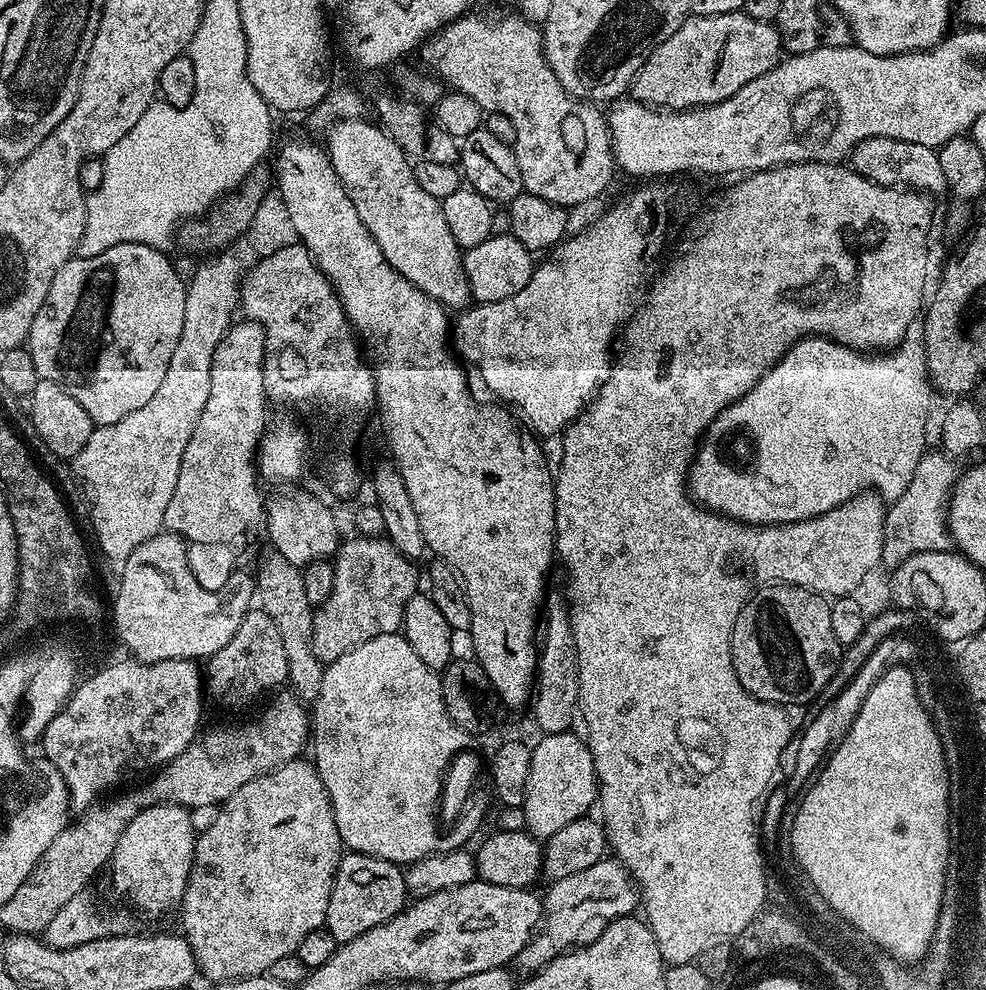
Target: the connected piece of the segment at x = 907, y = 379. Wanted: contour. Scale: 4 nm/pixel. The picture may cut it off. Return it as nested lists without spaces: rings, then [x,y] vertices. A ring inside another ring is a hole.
[[[912,328],[912,336],[908,336],[908,344],[904,344],[904,352],[888,354],[888,359],[860,360],[860,356],[852,356],[852,352],[844,352],[844,348],[836,348],[836,344],[824,344],[824,340],[812,340],[812,344],[800,344],[800,348],[796,348],[796,352],[792,352],[792,356],[788,356],[788,360],[784,360],[784,364],[780,364],[780,368],[776,368],[776,372],[772,372],[772,376],[768,376],[768,380],[764,380],[764,384],[760,384],[760,388],[756,388],[756,392],[752,392],[752,396],[748,396],[748,400],[744,400],[744,404],[736,404],[736,408],[732,408],[732,412],[724,412],[724,416],[720,416],[720,420],[716,420],[716,428],[712,428],[712,436],[708,436],[708,444],[704,444],[704,452],[700,452],[700,468],[696,468],[696,472],[692,472],[692,488],[696,488],[695,503],[699,507],[707,508],[709,512],[715,512],[729,520],[738,520],[741,524],[763,526],[765,524],[797,524],[800,520],[821,516],[826,514],[826,510],[834,510],[847,500],[853,500],[860,493],[869,490],[875,492],[885,502],[894,501],[906,493],[914,470],[917,469],[919,460],[925,454],[924,439],[928,436],[928,411],[932,408],[932,396],[934,397],[934,389],[928,378],[928,367],[924,357],[923,328],[919,332],[916,332],[916,328]]]

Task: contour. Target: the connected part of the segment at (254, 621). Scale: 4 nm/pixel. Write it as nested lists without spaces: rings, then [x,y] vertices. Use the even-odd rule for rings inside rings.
[[[249,610],[238,630],[234,630],[234,638],[206,660],[207,695],[232,708],[254,703],[263,692],[275,693],[275,688],[287,679],[286,653],[281,635],[274,622],[261,610]]]

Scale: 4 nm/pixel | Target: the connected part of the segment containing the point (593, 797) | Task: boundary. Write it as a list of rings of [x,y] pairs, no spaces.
[[[575,731],[550,732],[541,735],[537,744],[531,745],[532,757],[530,758],[530,778],[526,778],[526,798],[524,799],[524,827],[530,836],[543,842],[550,839],[562,826],[570,826],[570,822],[585,819],[588,812],[593,811],[598,800],[598,785],[594,758],[590,754],[587,743],[575,736]]]

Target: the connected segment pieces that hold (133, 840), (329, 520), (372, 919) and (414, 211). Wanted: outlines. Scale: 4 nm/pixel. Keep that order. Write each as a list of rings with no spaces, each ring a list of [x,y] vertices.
[[[157,802],[142,811],[122,830],[110,861],[112,888],[148,916],[160,916],[177,907],[196,858],[197,831],[192,827],[189,809],[178,804]]]
[[[288,492],[270,500],[265,509],[264,530],[268,532],[275,553],[299,568],[333,557],[342,542],[331,508],[320,499],[302,492]]]
[[[348,852],[341,855],[334,886],[330,890],[330,906],[326,910],[324,923],[337,945],[345,944],[404,911],[404,896],[406,897],[405,873],[401,865],[361,852]]]
[[[364,119],[335,121],[327,129],[328,144],[326,143],[328,160],[334,174],[338,174],[350,202],[354,202],[354,210],[358,210],[362,226],[370,230],[374,242],[378,242],[380,253],[388,259],[390,266],[394,266],[394,270],[398,270],[398,274],[402,274],[415,288],[434,298],[445,309],[463,310],[469,307],[472,291],[464,273],[462,250],[458,242],[454,242],[454,234],[450,234],[450,228],[446,226],[440,201],[422,190],[422,186],[415,180],[413,165],[398,142],[388,136],[378,123]]]

